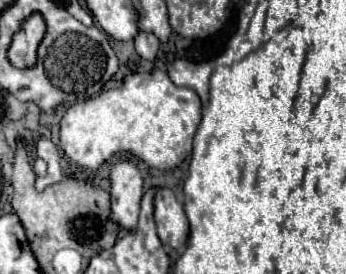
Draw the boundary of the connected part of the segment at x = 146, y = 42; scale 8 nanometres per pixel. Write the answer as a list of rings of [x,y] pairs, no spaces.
[[[140,32],[134,40],[134,48],[138,52],[140,58],[144,60],[154,60],[156,54],[158,54],[158,48],[160,48],[160,42],[154,34],[148,34],[148,32]]]

